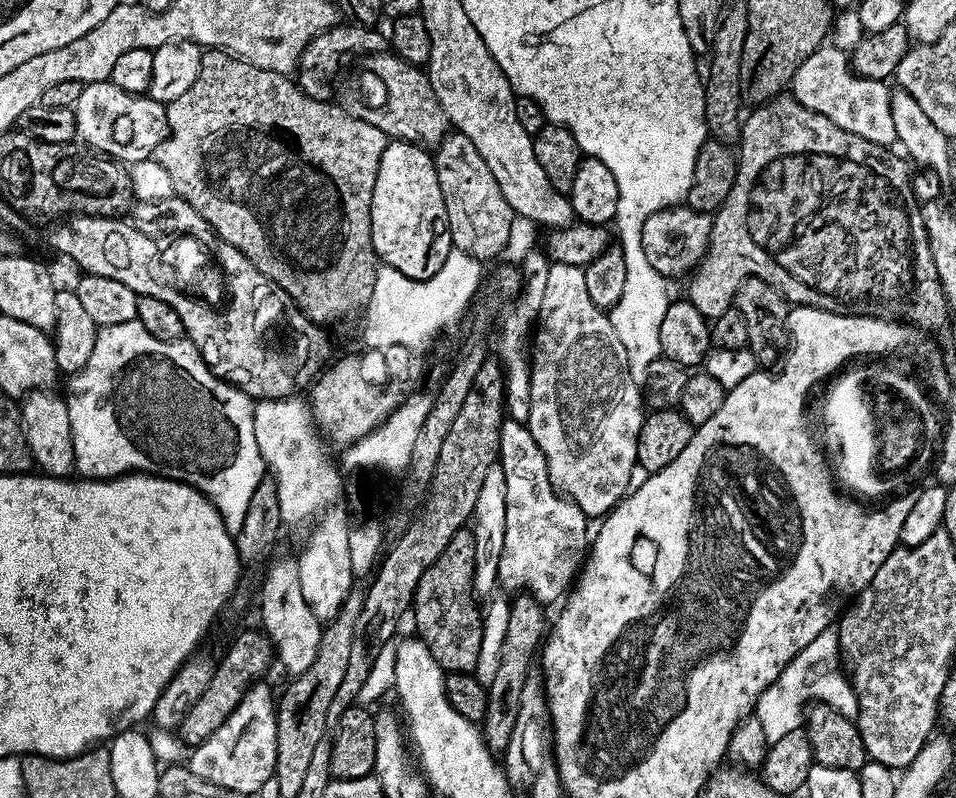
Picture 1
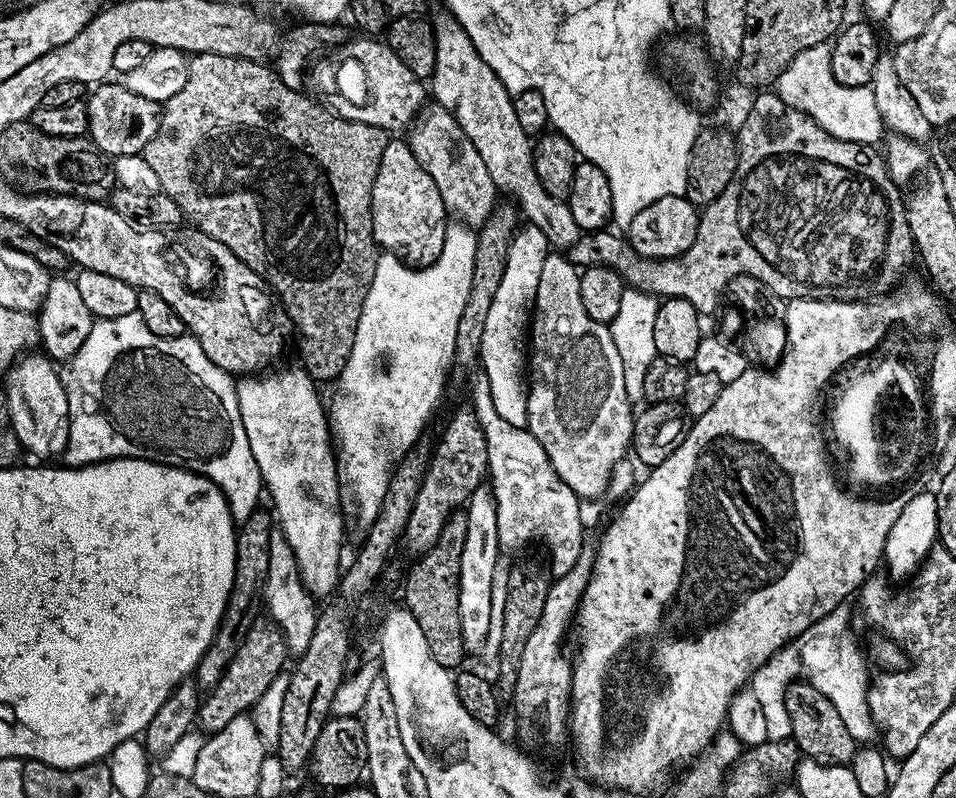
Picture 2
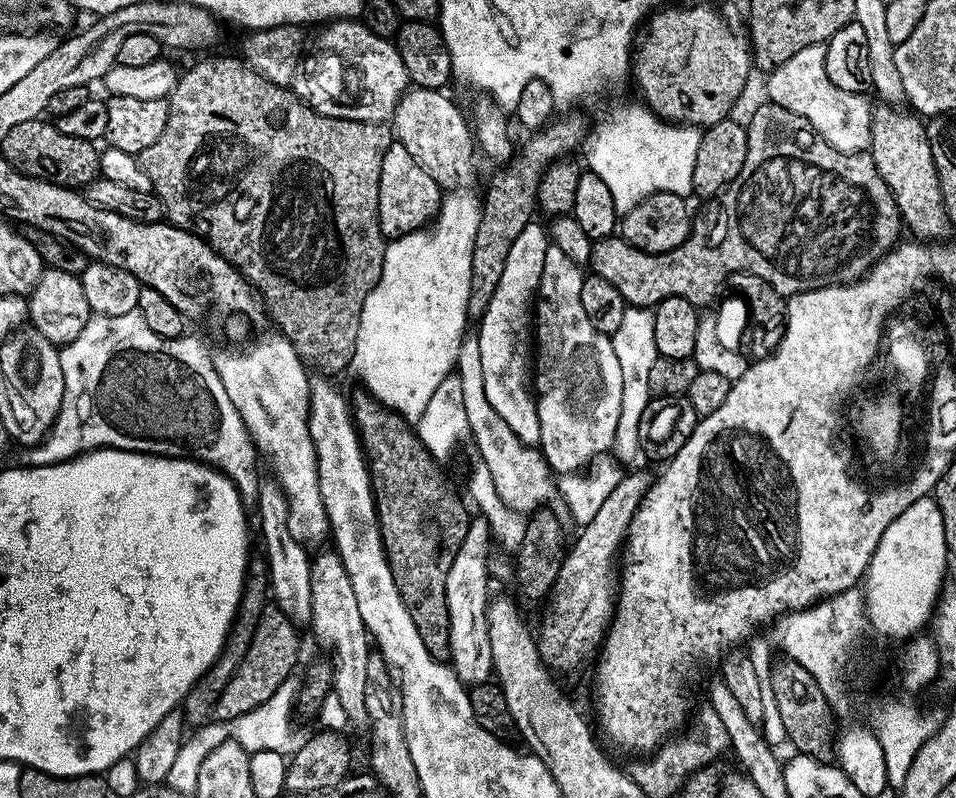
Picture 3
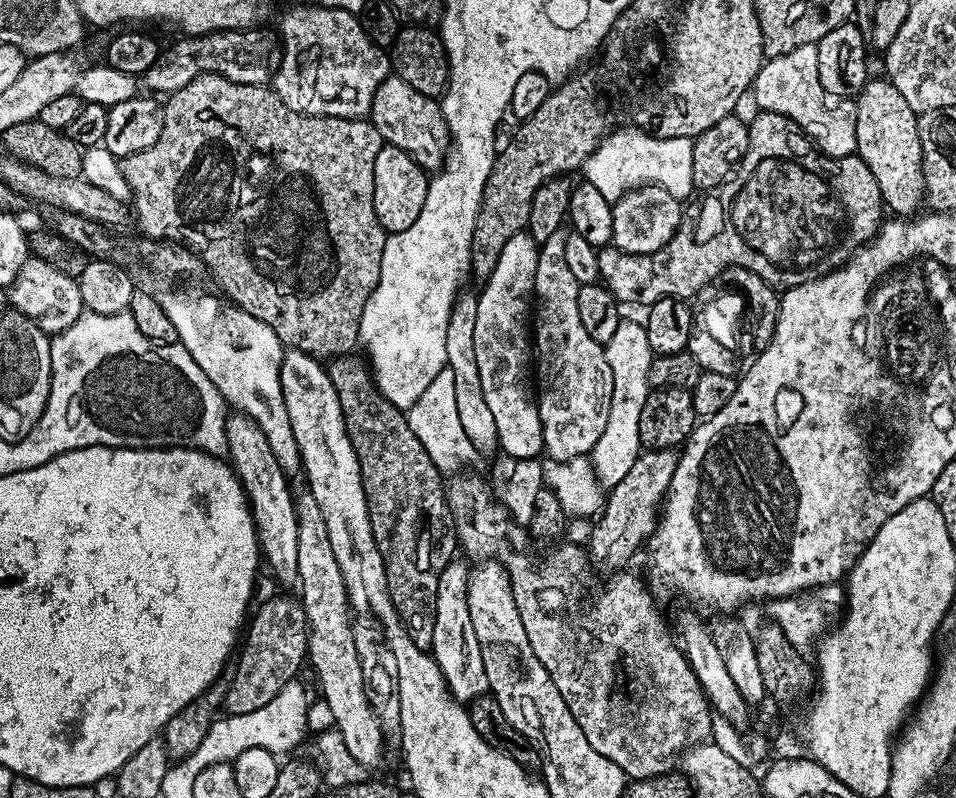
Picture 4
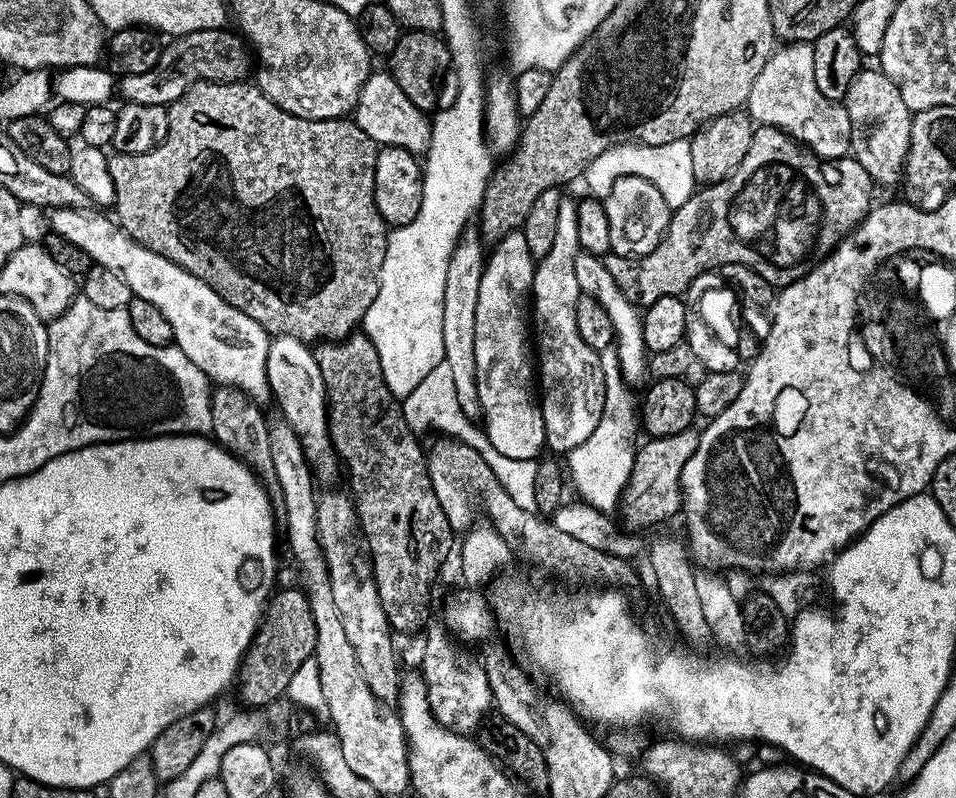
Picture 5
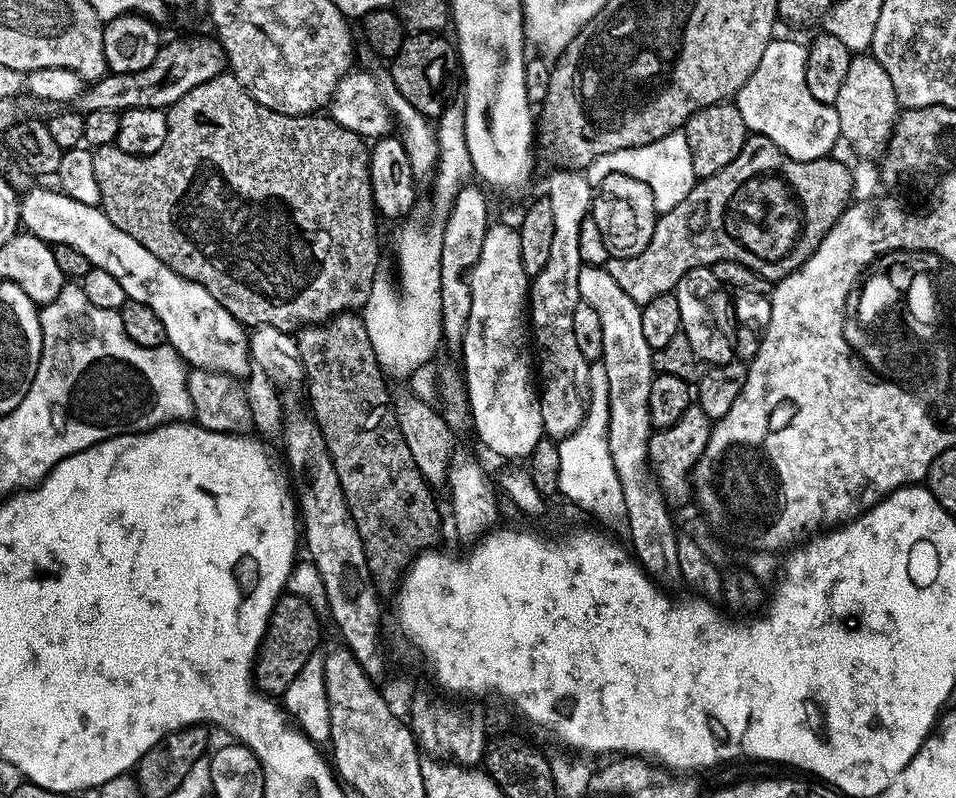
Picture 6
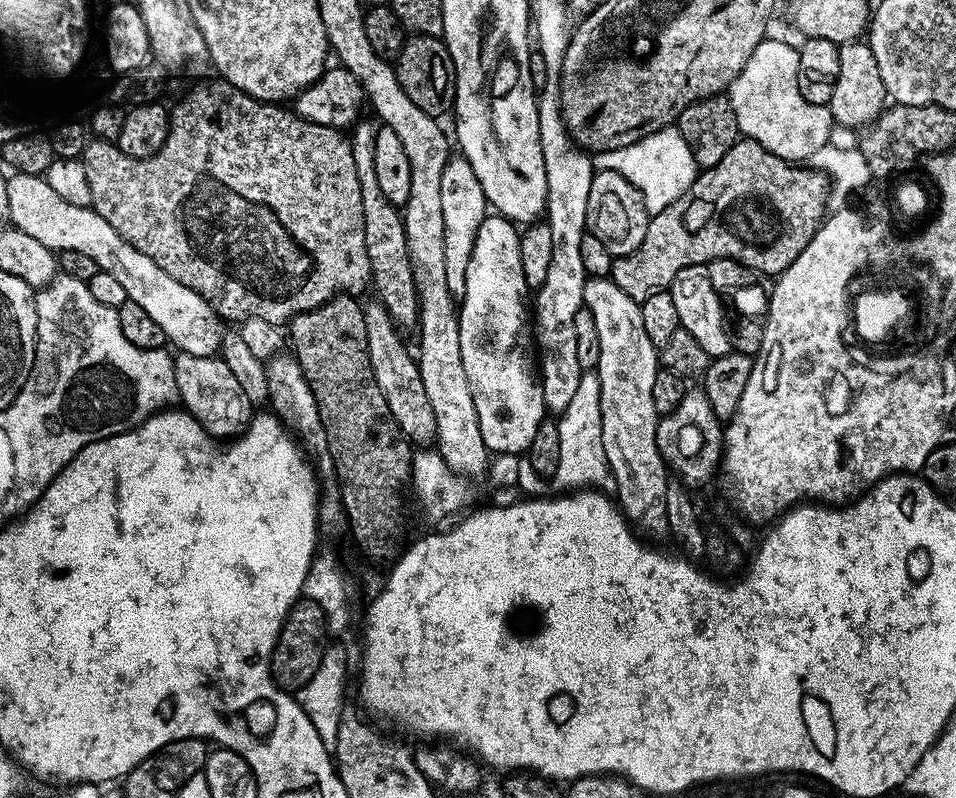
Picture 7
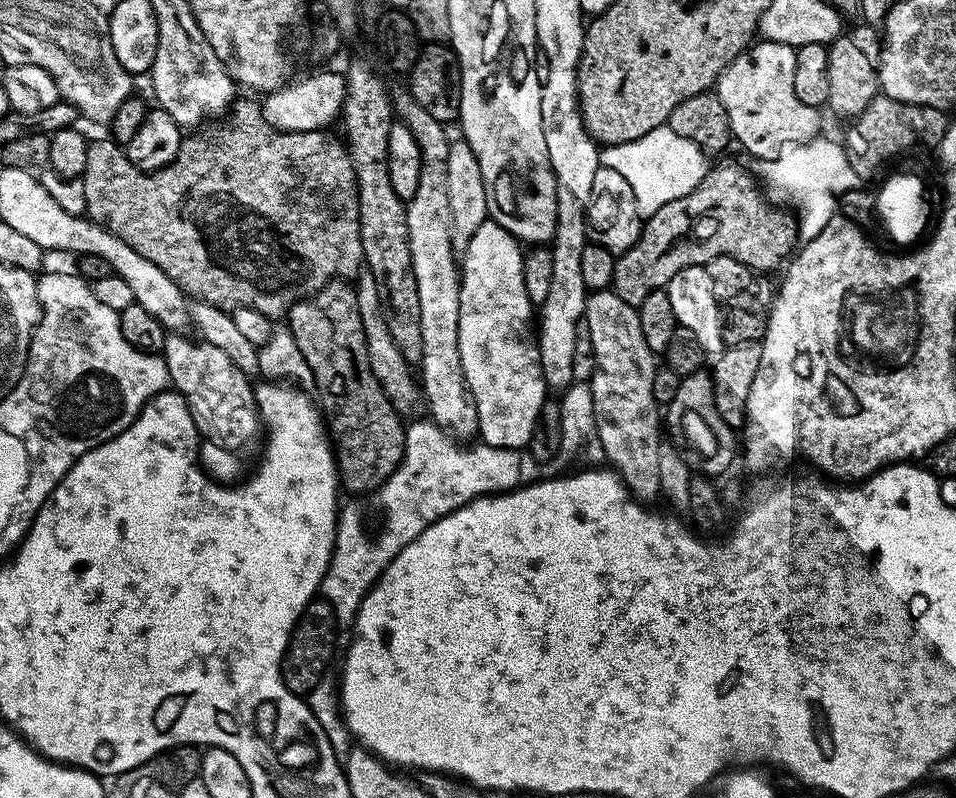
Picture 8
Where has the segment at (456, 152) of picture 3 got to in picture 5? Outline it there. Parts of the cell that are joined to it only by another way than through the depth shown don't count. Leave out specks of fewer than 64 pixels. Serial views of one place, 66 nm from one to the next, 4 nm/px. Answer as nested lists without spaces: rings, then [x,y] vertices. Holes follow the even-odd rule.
[[[373,71],[358,94],[358,102],[354,109],[356,125],[375,142],[377,146],[389,148],[405,148],[413,154],[424,154],[428,150],[428,138],[432,134],[429,117],[406,94],[402,94],[402,86],[394,82],[391,71]]]

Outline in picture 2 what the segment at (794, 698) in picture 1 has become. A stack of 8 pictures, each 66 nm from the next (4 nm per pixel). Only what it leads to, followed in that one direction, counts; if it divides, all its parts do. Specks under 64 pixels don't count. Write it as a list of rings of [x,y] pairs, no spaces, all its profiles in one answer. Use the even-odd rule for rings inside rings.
[[[843,604],[832,610],[830,614],[824,615],[807,634],[789,641],[753,672],[750,688],[756,694],[762,706],[769,740],[785,740],[791,737],[789,712],[786,710],[785,704],[785,690],[790,683],[793,683],[799,677],[801,670],[808,664],[828,664],[829,670],[835,670],[836,684],[840,684],[840,704],[835,704],[836,692],[829,692],[827,696],[830,698],[830,702],[833,702],[835,710],[841,715],[842,722],[846,724],[846,730],[850,731],[850,736],[855,738],[857,742],[870,742],[872,741],[870,739],[877,737],[878,729],[869,712],[868,686],[870,675],[868,676],[867,672],[868,666],[866,658],[854,638],[851,628],[852,616],[848,607],[849,605]]]

